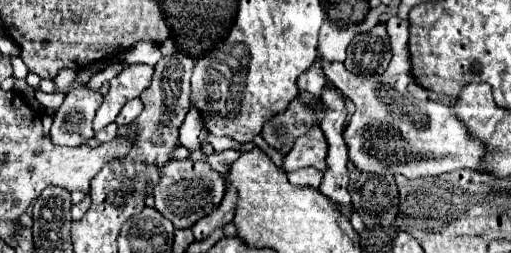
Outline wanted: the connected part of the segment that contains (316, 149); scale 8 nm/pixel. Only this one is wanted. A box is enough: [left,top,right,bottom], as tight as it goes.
[284,124,328,172]

